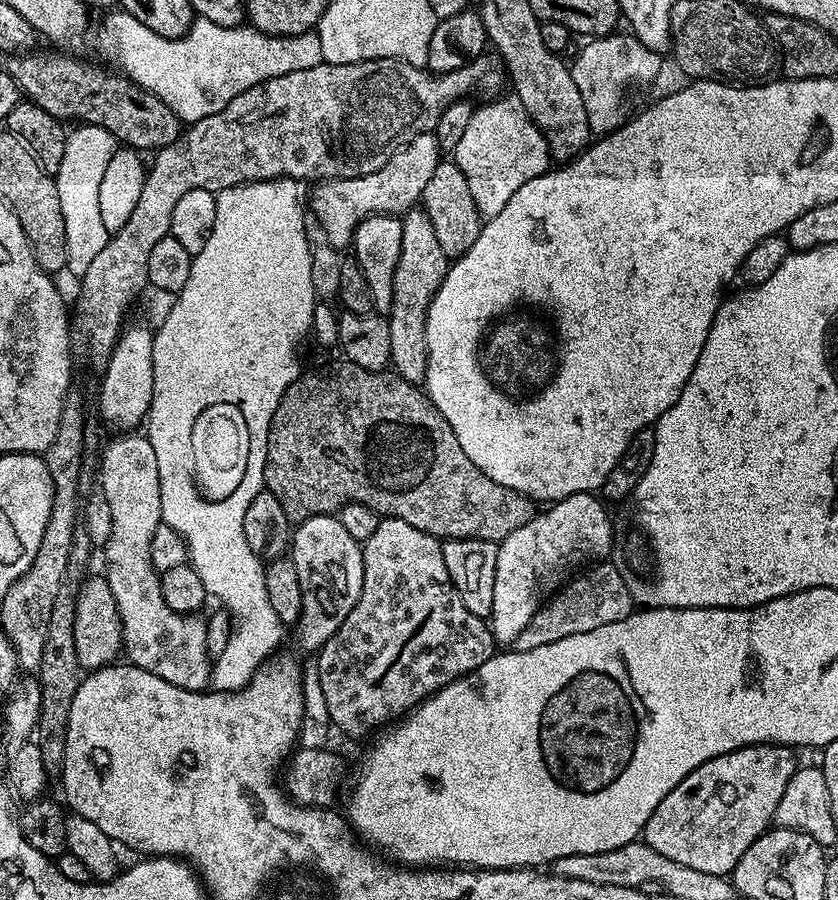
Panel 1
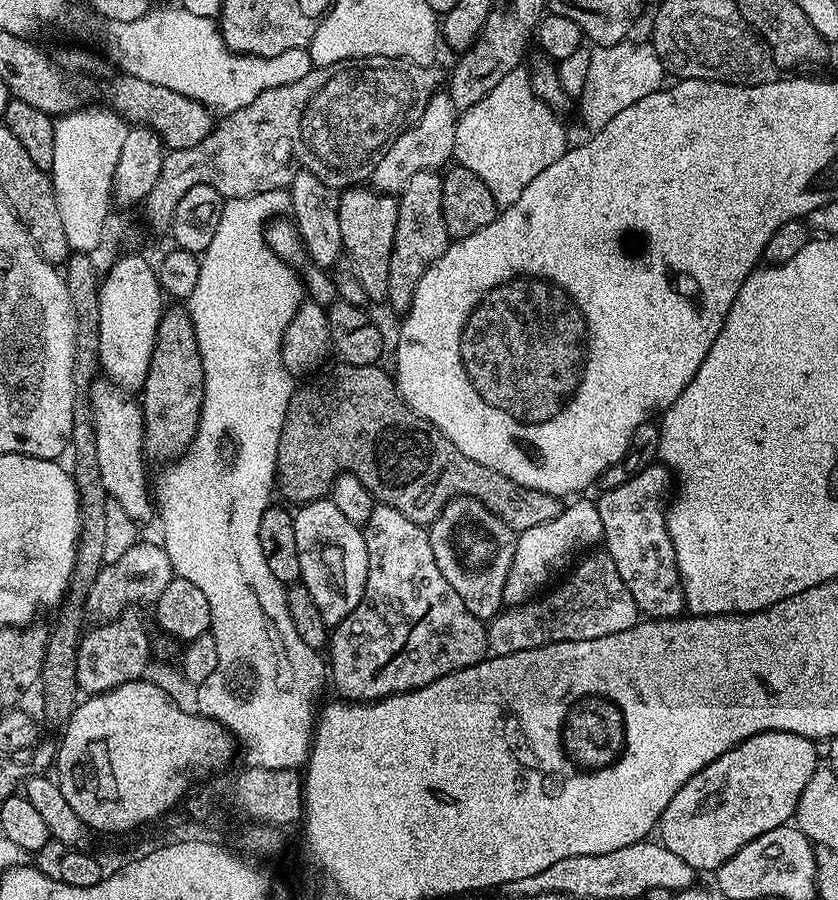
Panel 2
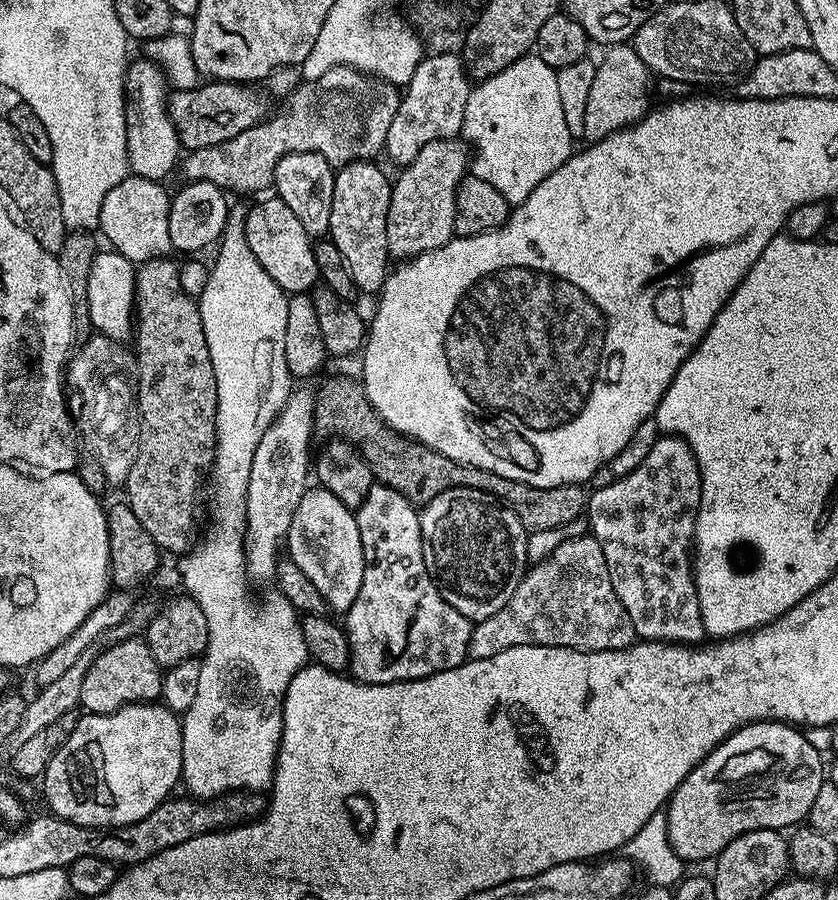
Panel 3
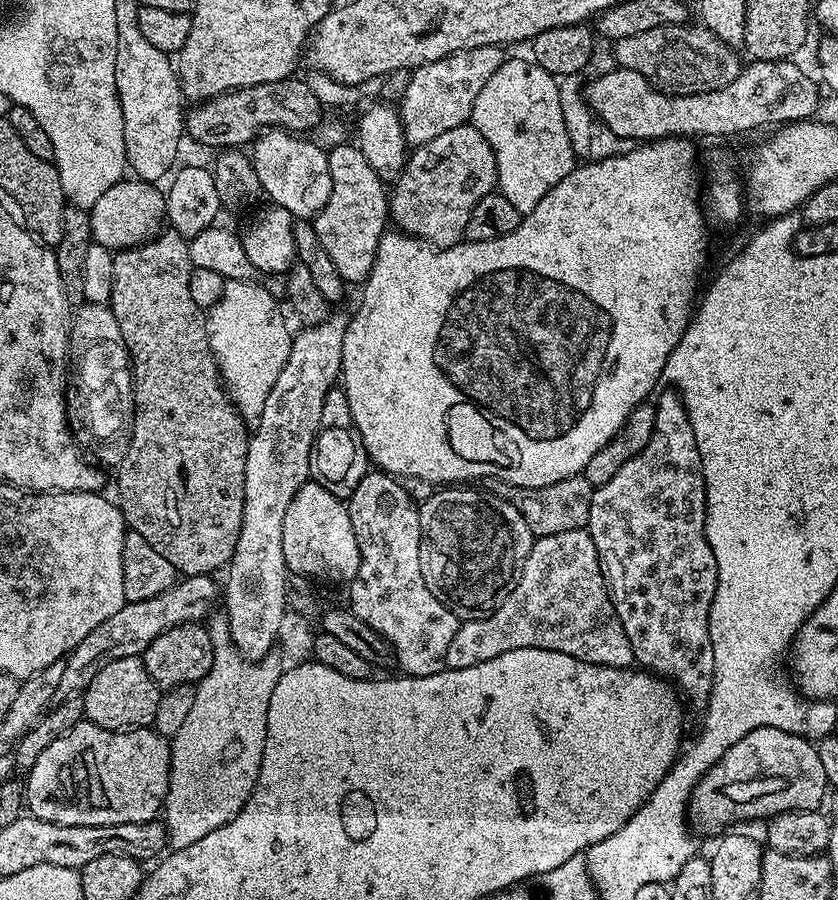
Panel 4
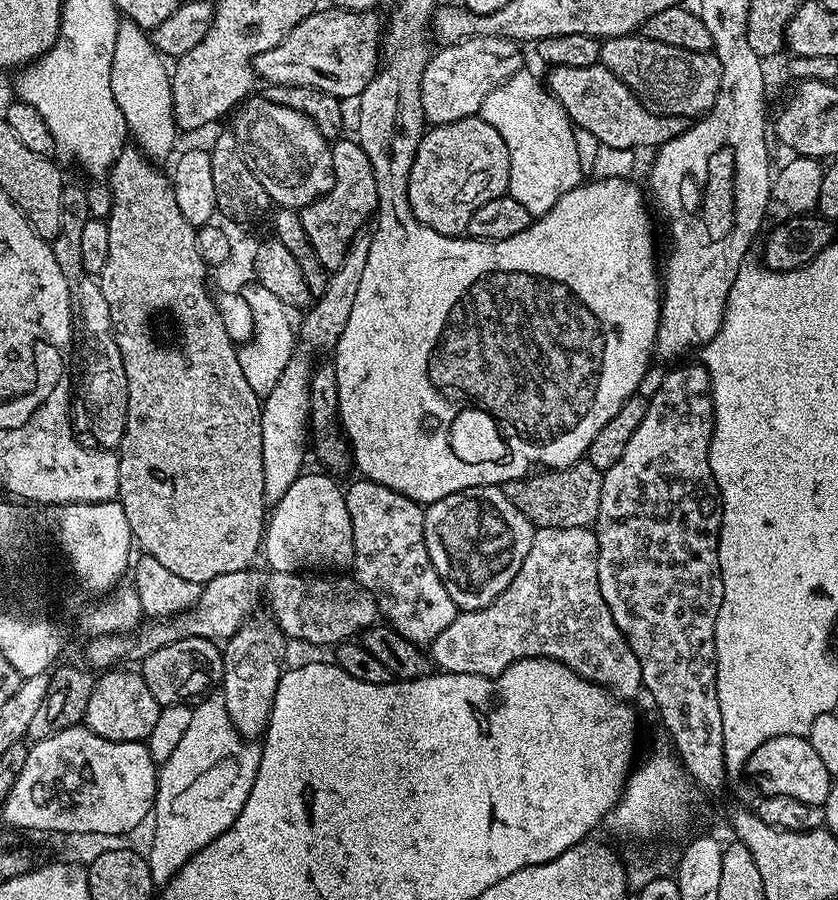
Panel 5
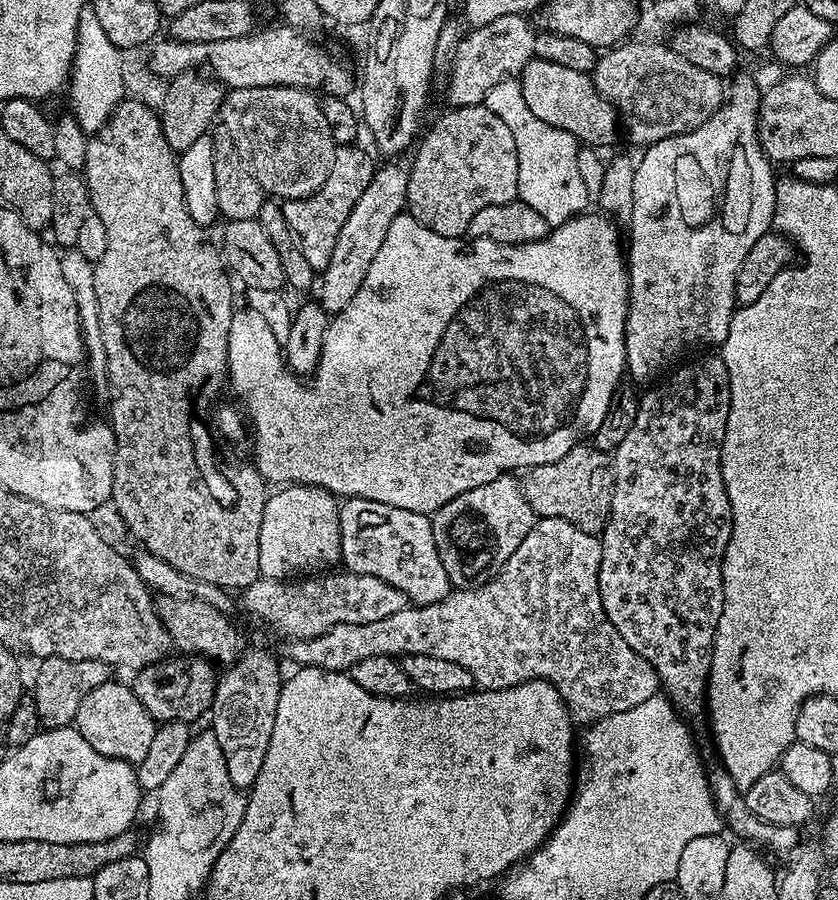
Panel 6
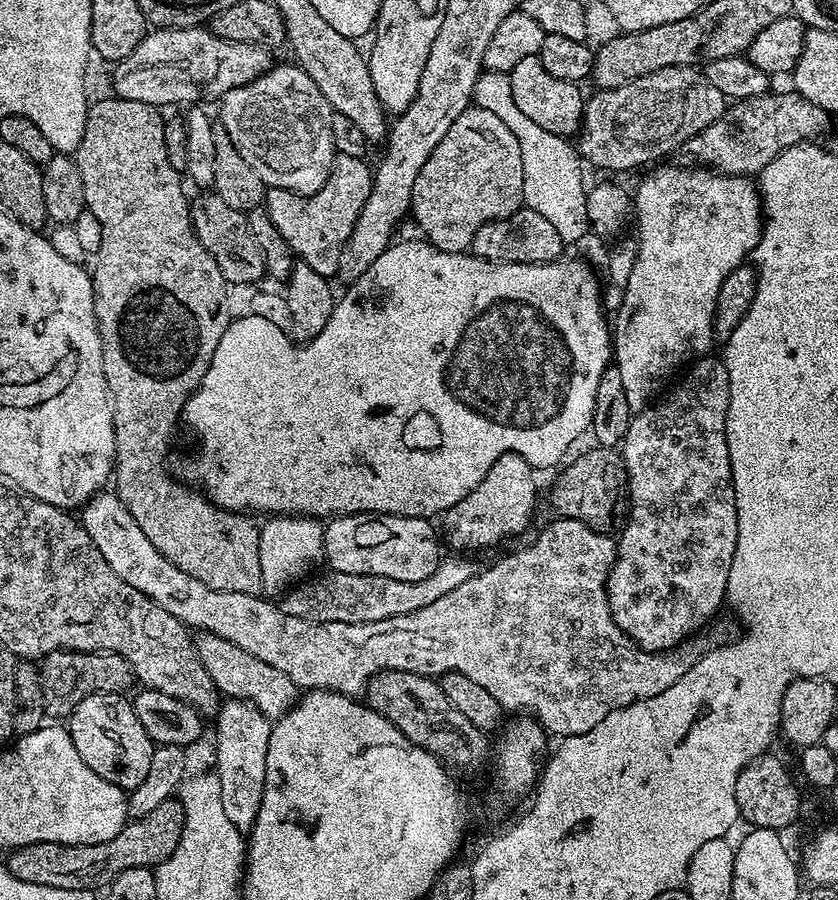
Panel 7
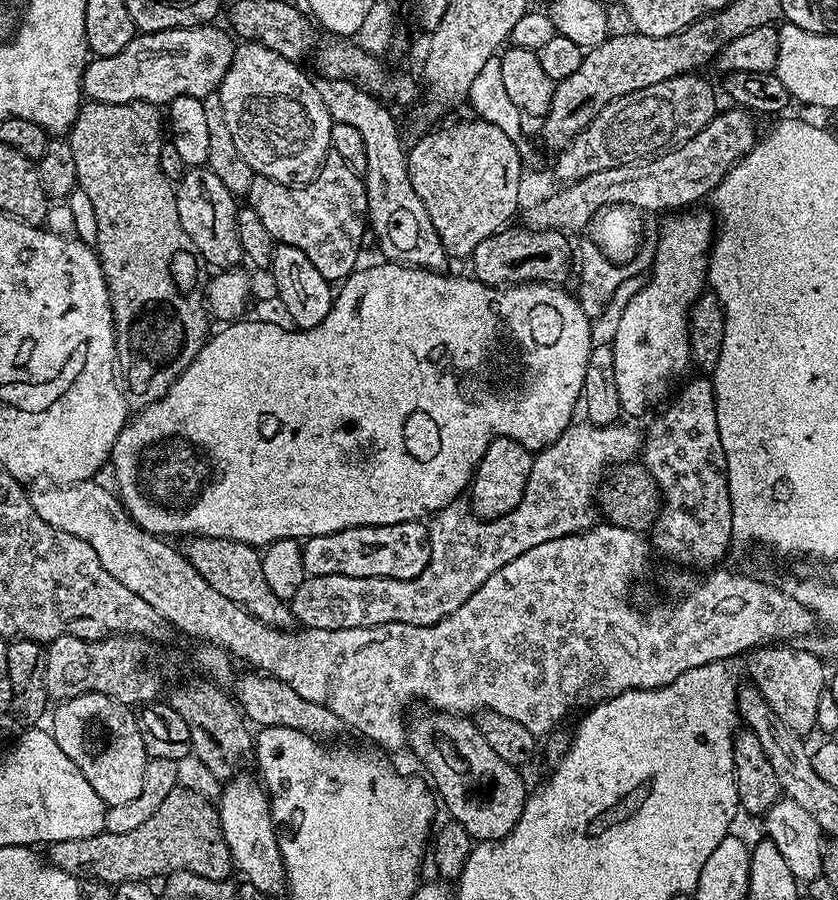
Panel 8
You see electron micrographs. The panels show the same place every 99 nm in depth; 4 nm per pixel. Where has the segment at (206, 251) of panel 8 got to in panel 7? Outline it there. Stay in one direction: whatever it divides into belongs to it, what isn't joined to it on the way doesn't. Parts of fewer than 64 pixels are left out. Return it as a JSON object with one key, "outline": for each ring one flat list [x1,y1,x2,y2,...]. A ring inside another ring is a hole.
{"outline":[[200,194,197,200,195,197,191,201,190,207,196,237,202,246,206,246,210,258,218,262,218,270,222,270,229,285,252,284,255,280,265,279,264,255,258,242,254,242,254,234,250,234,245,213,234,210,234,206,226,206,226,202,222,202,222,198,215,194]]}

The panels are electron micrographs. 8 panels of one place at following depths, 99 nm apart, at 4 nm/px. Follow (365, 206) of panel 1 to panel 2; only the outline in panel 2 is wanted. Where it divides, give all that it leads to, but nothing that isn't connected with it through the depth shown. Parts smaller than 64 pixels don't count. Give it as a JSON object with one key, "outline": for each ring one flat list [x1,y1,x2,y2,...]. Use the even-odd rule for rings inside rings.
{"outline":[[447,94,433,96,428,101,422,118,411,128,405,128,398,139,388,145,383,158,376,163,370,181,371,187,378,192,398,194,404,189,406,182,414,178,414,174,443,169,453,159,457,119,457,110]]}

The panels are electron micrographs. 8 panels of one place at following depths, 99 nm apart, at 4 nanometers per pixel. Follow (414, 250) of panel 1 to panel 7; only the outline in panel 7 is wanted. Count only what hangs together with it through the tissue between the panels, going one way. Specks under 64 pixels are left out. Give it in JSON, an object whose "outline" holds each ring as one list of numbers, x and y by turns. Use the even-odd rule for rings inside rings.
{"outline":[[469,106,458,114,450,130,442,134,442,142,434,146,434,154,426,158,426,164,414,182,410,216,416,219,421,228,423,239,433,244,440,252,468,252,472,246,474,234,491,220,501,220,514,214,524,204,524,179,522,178,522,149,518,147,518,138,510,134,510,126,490,114,490,110]]}

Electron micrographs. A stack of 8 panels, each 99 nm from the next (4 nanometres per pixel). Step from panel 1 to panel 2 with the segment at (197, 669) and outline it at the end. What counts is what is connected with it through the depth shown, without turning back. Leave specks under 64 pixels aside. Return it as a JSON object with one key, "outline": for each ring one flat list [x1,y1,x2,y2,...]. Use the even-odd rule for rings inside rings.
{"outline":[[97,379,96,383,92,385,90,389,90,403,92,405,92,429,94,430,94,442,98,444,98,470,102,470,102,486,106,486,109,497,114,502,120,503,122,510,126,510,126,514,130,514,130,518,137,522,143,522,143,520,153,519,154,516,154,496,150,491,150,480,148,484,148,468,146,463,146,457,144,454,144,413,141,405,136,404,131,395,125,394,121,389,117,388,115,384,109,382,107,379]]}

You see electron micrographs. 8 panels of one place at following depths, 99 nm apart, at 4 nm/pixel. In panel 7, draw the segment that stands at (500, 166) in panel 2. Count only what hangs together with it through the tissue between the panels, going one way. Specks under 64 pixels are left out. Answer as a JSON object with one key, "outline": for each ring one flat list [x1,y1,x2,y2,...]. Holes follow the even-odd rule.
{"outline":[[481,71,472,91,472,104,490,110,490,114,498,114,498,118,510,126,510,134,518,138,518,147,522,149,524,204,547,218,566,242,588,236,587,191,577,145,571,139,542,130,542,126,530,122,530,118,518,110,514,94,510,94,510,78,506,72]]}

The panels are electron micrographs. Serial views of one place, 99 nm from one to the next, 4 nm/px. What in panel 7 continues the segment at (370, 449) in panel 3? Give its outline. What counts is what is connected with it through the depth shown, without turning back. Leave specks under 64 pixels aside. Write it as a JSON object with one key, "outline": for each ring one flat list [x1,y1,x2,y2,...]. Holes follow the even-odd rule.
{"outline":[[592,446,589,452,584,452,573,464,563,465,564,473,556,480,552,488,552,504,559,515,565,520,577,520,590,530,598,530,609,534,618,528,616,519,628,515,628,476,624,472,624,457,616,448]]}

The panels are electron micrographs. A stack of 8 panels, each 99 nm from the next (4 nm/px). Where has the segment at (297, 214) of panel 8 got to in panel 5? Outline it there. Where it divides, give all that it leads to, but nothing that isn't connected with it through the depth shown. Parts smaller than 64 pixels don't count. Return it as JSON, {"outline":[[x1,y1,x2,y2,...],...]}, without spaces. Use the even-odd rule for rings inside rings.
{"outline":[[337,139,331,145,334,182,330,190,326,190,326,194,322,194,305,208,299,209,302,230,306,230,306,238,310,240,314,254,318,254,318,262,322,262,329,273,342,266,352,239,361,235,363,228,360,227,375,217,378,202,374,170,370,166,370,158,366,158,366,150,362,150,355,139,344,139]]}

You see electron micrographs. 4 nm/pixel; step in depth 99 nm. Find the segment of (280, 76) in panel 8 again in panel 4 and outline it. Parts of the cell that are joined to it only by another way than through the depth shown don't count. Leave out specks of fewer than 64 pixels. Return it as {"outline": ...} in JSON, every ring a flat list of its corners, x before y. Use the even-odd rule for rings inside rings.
{"outline":[[283,128,265,130,251,145,250,155,263,195,269,196,273,205,288,210,292,217,311,221,326,206,326,198,332,193,332,179,328,152,319,143,306,139]]}

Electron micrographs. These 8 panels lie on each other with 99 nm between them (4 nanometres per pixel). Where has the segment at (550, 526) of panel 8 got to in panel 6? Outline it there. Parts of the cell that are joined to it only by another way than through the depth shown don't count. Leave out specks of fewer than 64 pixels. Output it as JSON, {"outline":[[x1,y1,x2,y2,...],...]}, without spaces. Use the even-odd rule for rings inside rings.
{"outline":[[332,570,327,574,293,580,261,578,243,589,239,596,241,606,254,619,269,624,278,635,292,640,321,636,330,630,330,626,379,622,381,618,390,618,390,614,398,614,398,610,410,604,400,590,394,590,394,586,382,582,382,578,347,570]]}

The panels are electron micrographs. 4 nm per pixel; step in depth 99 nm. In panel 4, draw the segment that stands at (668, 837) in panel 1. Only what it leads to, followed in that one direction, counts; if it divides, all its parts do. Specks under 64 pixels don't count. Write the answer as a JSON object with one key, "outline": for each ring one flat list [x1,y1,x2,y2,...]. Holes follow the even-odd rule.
{"outline":[[783,728,750,730,750,734,746,734,746,738,738,738,738,742,734,742,734,746,719,753,712,768,698,781,688,800,687,823,693,833,701,832,704,836,716,838,725,830,739,825,736,824,739,820,764,822,771,817,787,812,789,808,819,809,821,807,820,784,822,785,822,773,816,753,816,744,811,739,795,736]]}

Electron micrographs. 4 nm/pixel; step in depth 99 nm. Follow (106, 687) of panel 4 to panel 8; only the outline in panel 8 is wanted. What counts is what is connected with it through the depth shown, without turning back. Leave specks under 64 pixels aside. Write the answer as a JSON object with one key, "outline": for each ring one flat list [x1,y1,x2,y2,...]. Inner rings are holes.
{"outline":[[93,692,57,703,55,708,50,725,54,742,82,770,84,783,94,786,94,794,102,798,104,805,120,807,138,798,150,757,138,730,136,712,106,694]]}

